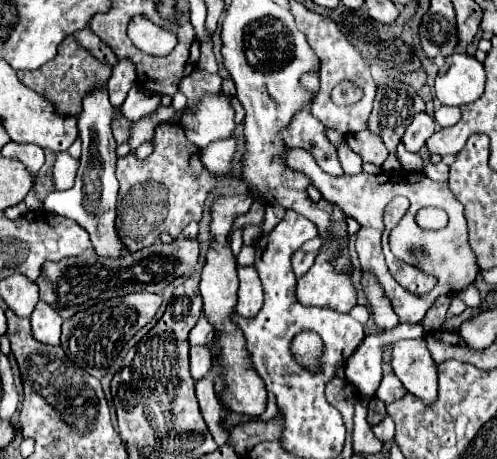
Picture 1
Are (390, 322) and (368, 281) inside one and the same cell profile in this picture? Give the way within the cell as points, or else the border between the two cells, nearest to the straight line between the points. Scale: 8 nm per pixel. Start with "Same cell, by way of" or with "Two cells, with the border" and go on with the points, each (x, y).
Same cell, by way of (378, 303)

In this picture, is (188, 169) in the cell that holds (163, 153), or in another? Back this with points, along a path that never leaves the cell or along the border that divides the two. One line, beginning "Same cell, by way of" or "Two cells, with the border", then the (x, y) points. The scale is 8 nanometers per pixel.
Same cell, by way of (176, 161)

